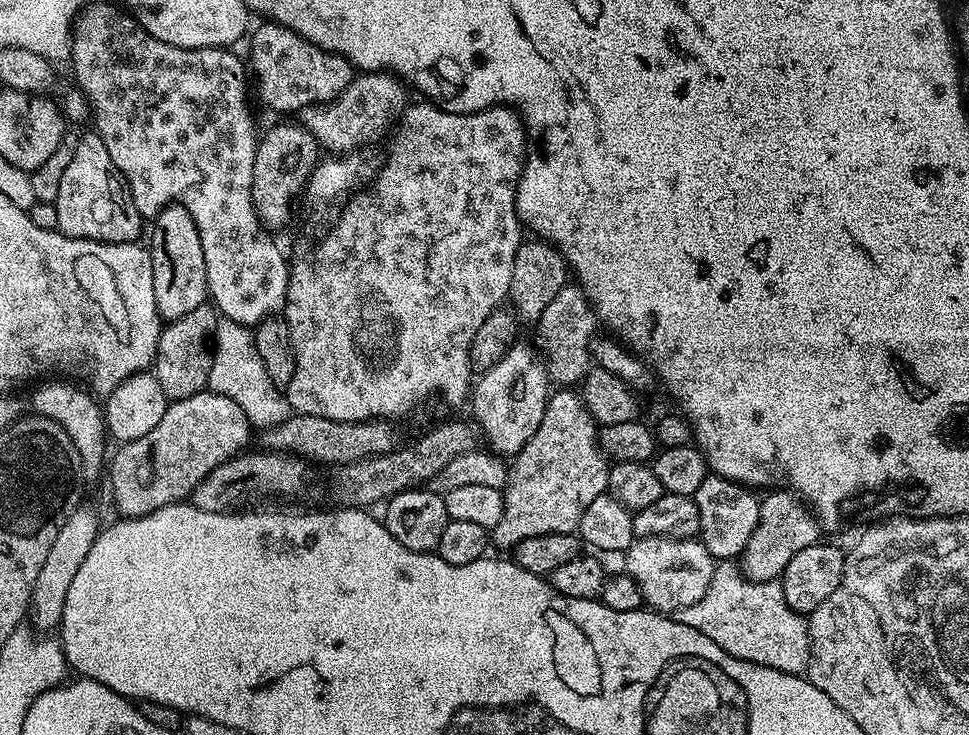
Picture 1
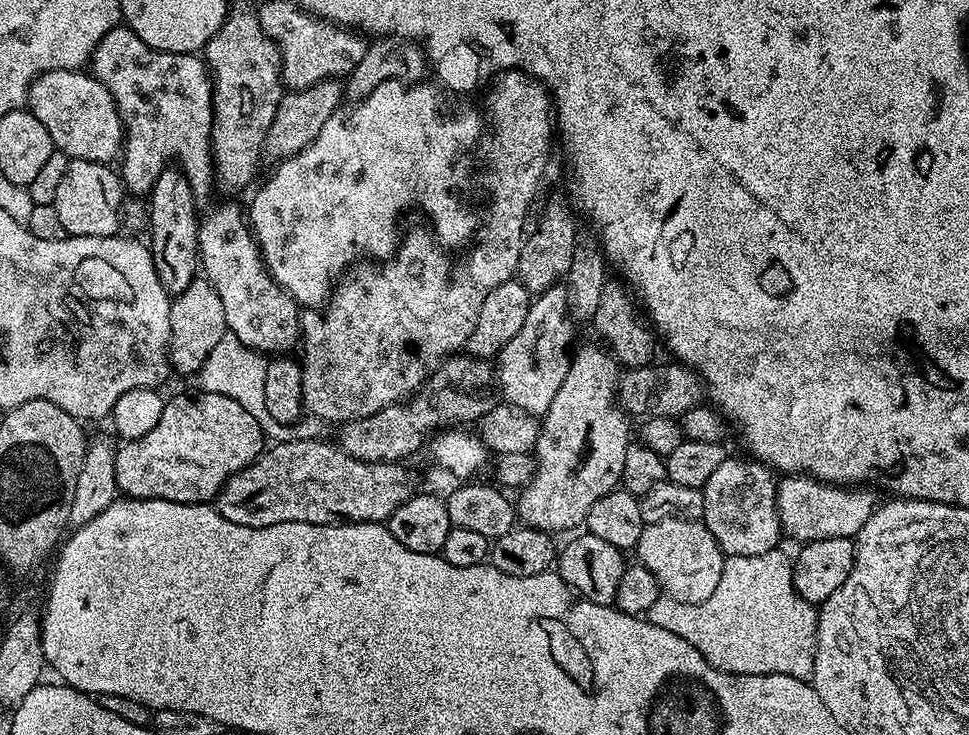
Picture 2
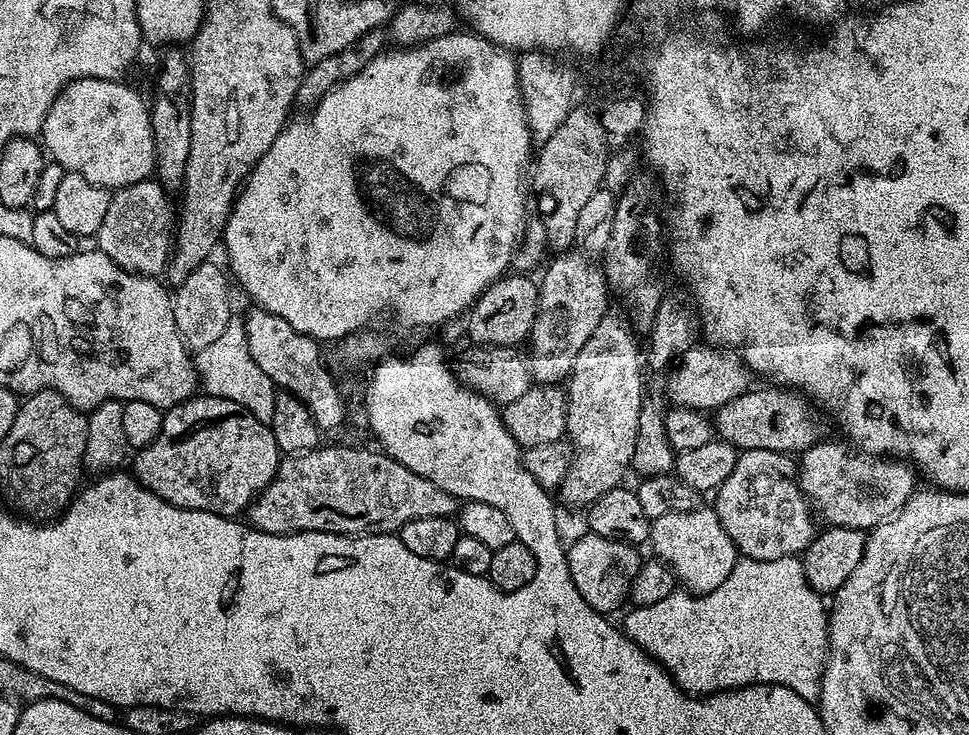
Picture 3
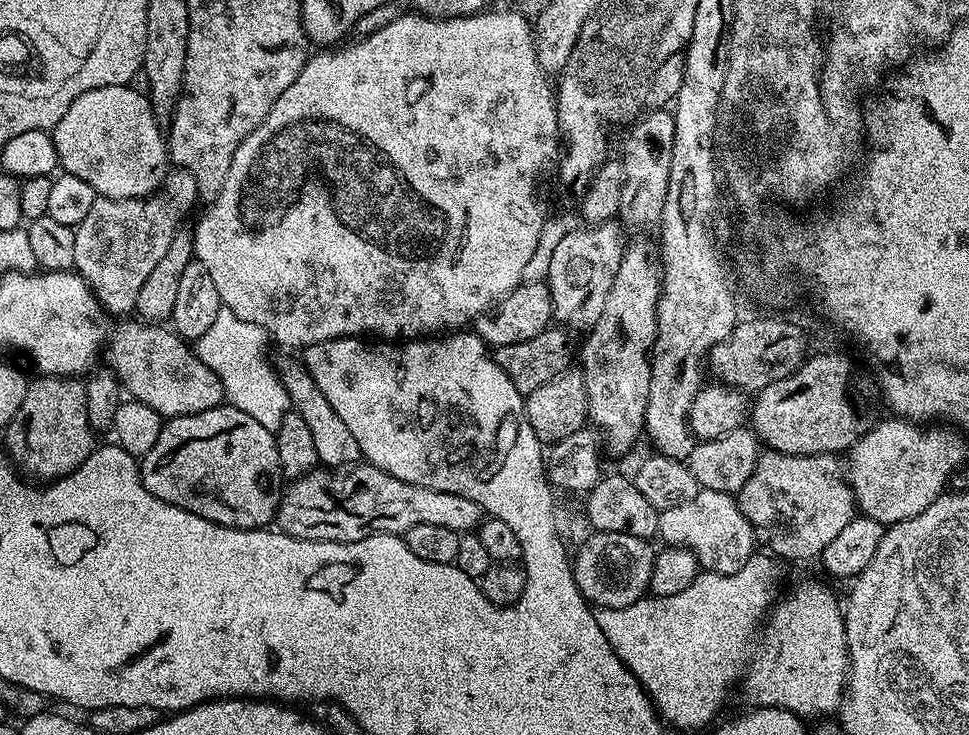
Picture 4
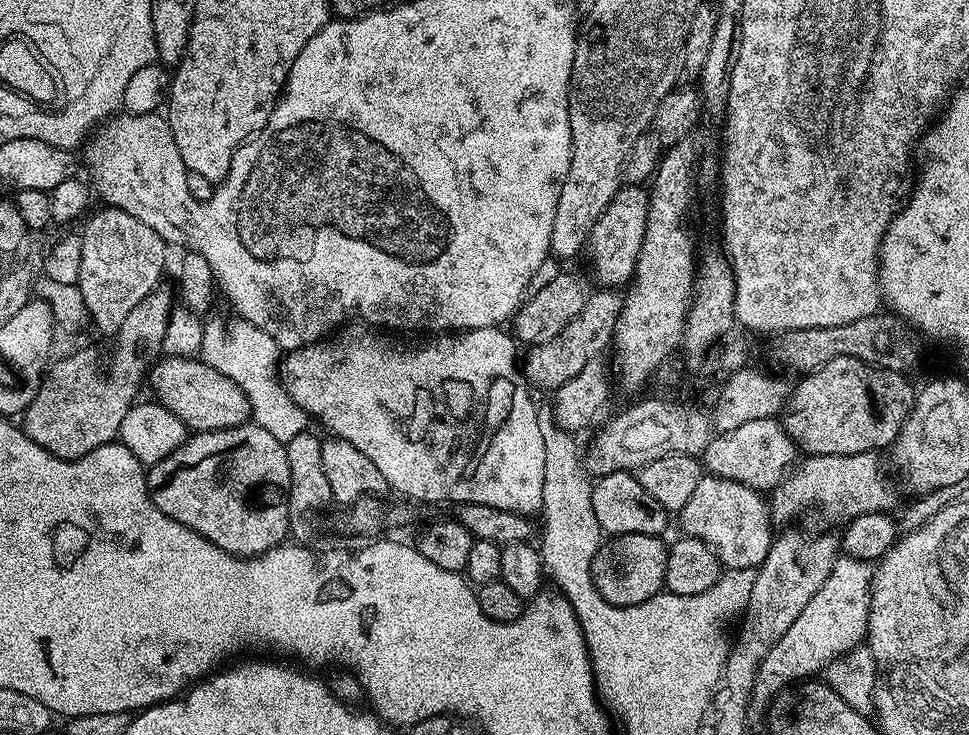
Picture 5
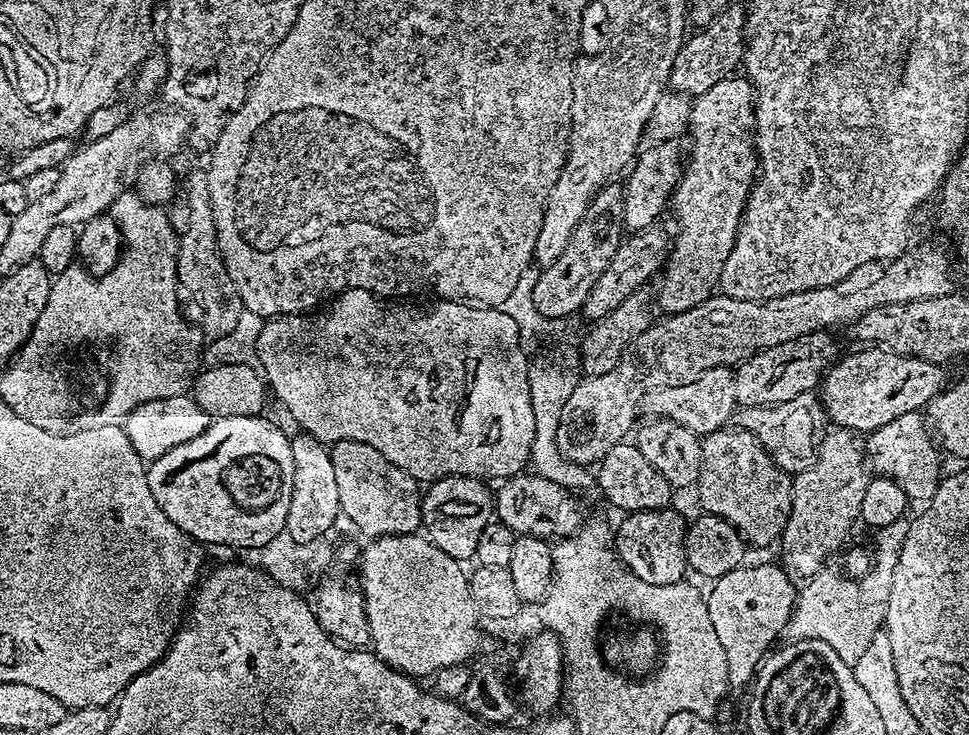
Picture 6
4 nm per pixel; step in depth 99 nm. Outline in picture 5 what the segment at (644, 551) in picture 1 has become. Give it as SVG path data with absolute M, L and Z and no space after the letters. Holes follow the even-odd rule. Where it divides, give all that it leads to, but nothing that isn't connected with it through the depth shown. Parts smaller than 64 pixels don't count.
M711 474L701 475L690 502L678 513L687 535L706 542L725 569L757 569L766 558L774 539L774 521L768 501L761 493L746 484L739 484Z

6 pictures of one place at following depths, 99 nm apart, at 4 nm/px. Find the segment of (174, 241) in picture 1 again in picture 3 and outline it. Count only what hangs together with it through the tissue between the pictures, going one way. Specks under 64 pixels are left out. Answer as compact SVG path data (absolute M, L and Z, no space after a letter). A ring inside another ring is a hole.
M168 50L156 76L156 97L151 97L152 133L156 151L155 179L168 190L183 189L186 158L190 156L190 60L183 51Z

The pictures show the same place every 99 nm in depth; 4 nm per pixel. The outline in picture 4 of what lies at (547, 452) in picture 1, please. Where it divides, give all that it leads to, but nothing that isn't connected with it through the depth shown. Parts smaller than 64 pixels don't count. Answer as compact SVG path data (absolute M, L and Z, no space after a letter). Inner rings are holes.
M657 241L629 243L618 266L618 274L614 274L614 286L610 286L602 318L598 318L595 326L585 335L588 337L584 340L584 349L578 352L578 360L584 363L582 373L588 399L587 419L602 430L603 439L607 443L609 440L616 452L630 451L644 432L646 402L650 398L650 353L656 341L661 279L662 265Z

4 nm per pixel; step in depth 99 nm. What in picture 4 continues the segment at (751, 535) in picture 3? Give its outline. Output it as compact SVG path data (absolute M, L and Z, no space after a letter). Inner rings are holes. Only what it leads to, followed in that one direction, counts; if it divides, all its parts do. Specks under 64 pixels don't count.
M771 450L765 451L761 455L760 460L756 463L756 469L750 474L750 478L746 478L746 486L742 486L740 492L735 493L737 504L740 505L742 514L746 518L746 522L750 522L752 527L752 533L756 536L757 541L761 545L765 544L767 551L771 553L773 557L784 560L808 560L811 558L819 557L822 550L826 550L826 546L830 546L830 542L835 538L841 530L846 527L846 522L850 522L858 514L856 507L856 499L852 493L852 488L848 485L847 479L845 479L846 472L840 464L835 455L829 454L827 456L799 456L798 454L782 454L781 452L773 452Z

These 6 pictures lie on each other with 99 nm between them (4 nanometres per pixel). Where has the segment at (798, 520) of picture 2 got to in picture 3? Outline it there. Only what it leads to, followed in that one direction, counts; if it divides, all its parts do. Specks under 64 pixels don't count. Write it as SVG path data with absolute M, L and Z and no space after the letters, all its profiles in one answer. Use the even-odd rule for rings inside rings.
M827 440L810 446L798 456L800 489L819 519L825 520L825 525L861 530L877 528L917 491L918 476L911 464L895 458L870 456L867 452L853 450L847 443L835 444Z

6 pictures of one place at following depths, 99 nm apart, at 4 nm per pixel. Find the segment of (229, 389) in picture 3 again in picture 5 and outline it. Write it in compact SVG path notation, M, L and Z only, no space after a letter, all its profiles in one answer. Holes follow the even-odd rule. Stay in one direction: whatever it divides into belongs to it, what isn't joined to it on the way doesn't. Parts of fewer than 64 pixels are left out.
M232 318L228 325L205 323L198 356L204 363L214 366L218 374L226 374L230 382L235 382L252 407L251 423L274 434L278 442L288 444L290 438L298 438L298 434L309 427L308 413L303 412L284 389L284 381L280 379L282 349L266 330L258 330L258 326L239 318Z

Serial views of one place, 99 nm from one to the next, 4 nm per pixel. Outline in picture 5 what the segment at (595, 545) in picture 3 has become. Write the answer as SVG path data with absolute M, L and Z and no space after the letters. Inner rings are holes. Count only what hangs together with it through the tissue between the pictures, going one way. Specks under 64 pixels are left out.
M626 534L605 539L592 559L592 581L610 602L619 608L634 606L654 598L664 588L668 544L650 534Z

